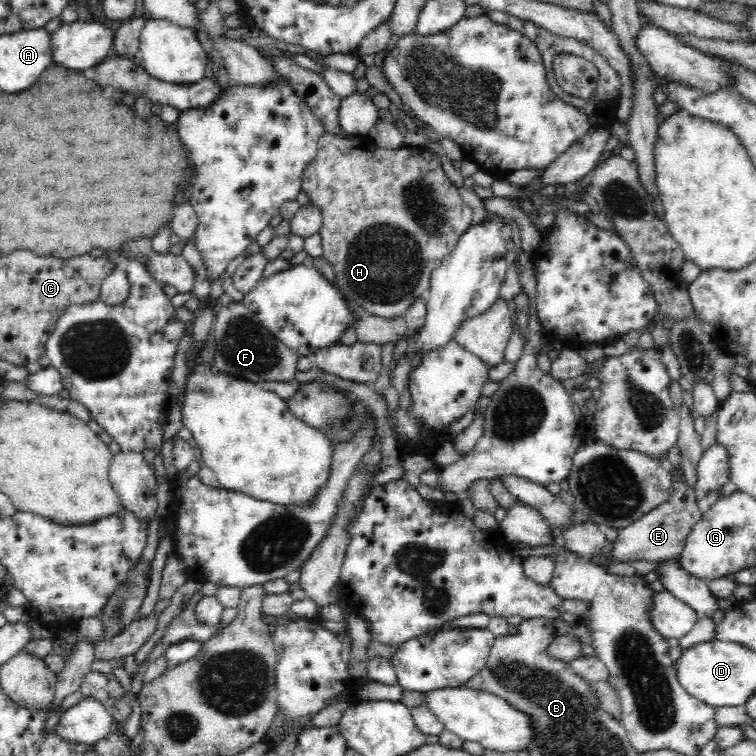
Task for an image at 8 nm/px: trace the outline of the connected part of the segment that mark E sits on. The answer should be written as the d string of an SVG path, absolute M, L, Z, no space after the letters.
M678 485L673 489L667 502L646 514L642 519L634 521L630 526L617 530L610 554L590 559L592 563L606 570L612 561L625 562L646 560L646 562L662 562L678 558L683 552L686 540L694 525L700 522L702 515L697 508L697 498L689 485Z

